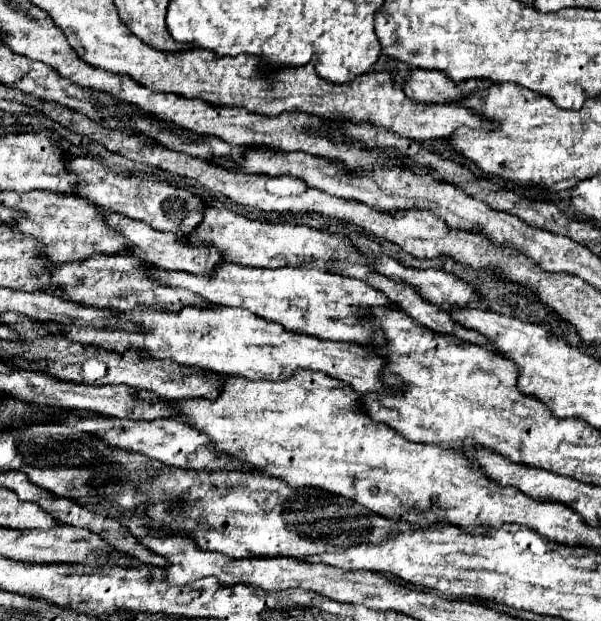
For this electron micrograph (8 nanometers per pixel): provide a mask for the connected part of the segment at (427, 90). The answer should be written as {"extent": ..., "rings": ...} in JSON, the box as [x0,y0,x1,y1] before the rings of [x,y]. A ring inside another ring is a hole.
{"extent":[404,69,488,103],"rings":[[[412,69],[404,79],[404,93],[422,103],[444,103],[454,101],[466,93],[486,89],[488,81],[460,81],[454,83],[446,73],[432,69]]]}

